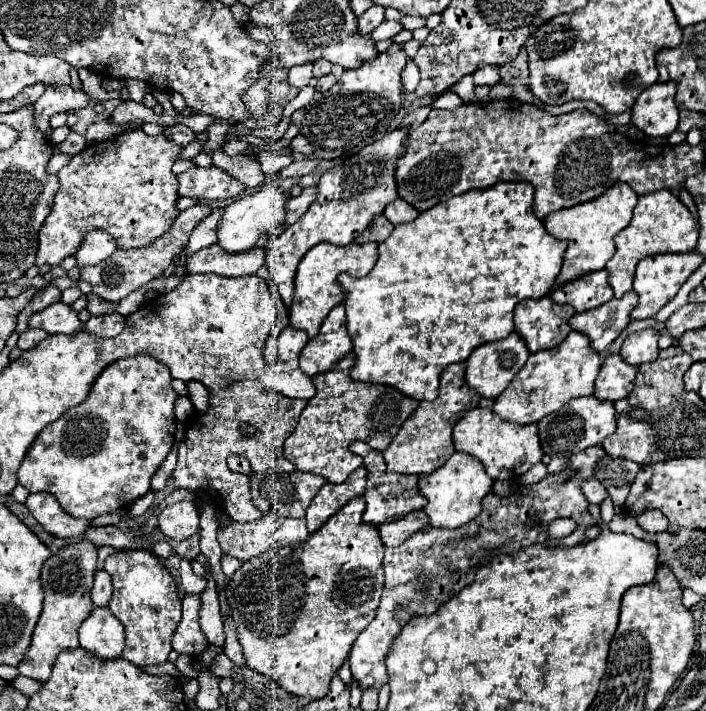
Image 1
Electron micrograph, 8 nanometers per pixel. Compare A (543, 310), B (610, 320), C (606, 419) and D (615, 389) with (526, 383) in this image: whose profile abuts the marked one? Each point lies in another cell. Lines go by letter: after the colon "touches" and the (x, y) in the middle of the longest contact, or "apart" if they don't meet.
A: touches (538, 350)
B: touches (588, 337)
C: touches (564, 405)
D: touches (595, 379)

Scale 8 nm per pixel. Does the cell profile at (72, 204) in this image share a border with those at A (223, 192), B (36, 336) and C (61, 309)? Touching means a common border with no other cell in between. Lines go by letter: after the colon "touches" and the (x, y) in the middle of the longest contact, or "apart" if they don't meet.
A: touches (178, 186)
B: apart
C: apart

